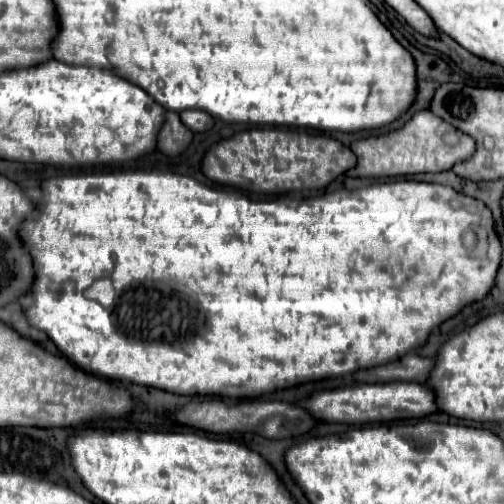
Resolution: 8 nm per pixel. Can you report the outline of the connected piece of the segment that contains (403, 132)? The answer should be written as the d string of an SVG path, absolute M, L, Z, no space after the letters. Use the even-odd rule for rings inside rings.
M419 111L413 115L413 119L403 125L399 131L391 131L381 137L367 137L353 141L351 151L357 155L359 163L355 169L347 171L349 177L403 177L403 175L417 175L417 173L441 173L449 171L455 163L469 159L477 145L475 141L457 131L453 125L445 123L431 111Z

